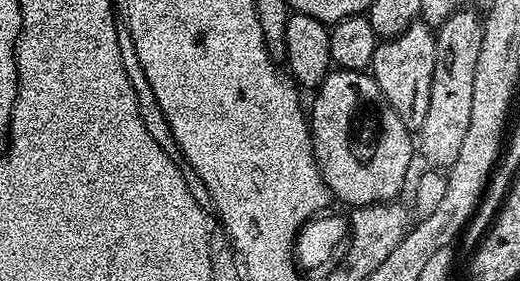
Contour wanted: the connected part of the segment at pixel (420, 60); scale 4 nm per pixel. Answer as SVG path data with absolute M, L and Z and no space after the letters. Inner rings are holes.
M422 20L411 23L410 28L396 38L380 41L373 52L369 73L381 88L385 100L401 116L401 124L412 132L418 132L425 124L429 112L429 88L433 84L433 64L435 63L435 34L432 27Z

